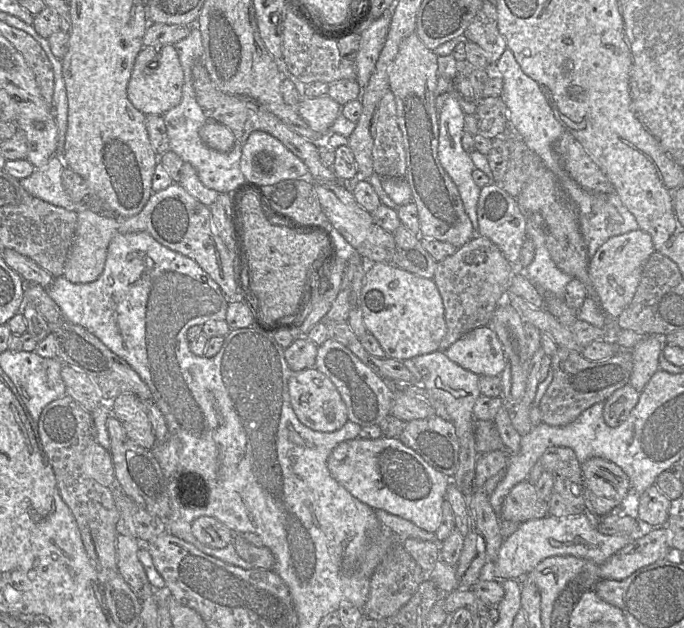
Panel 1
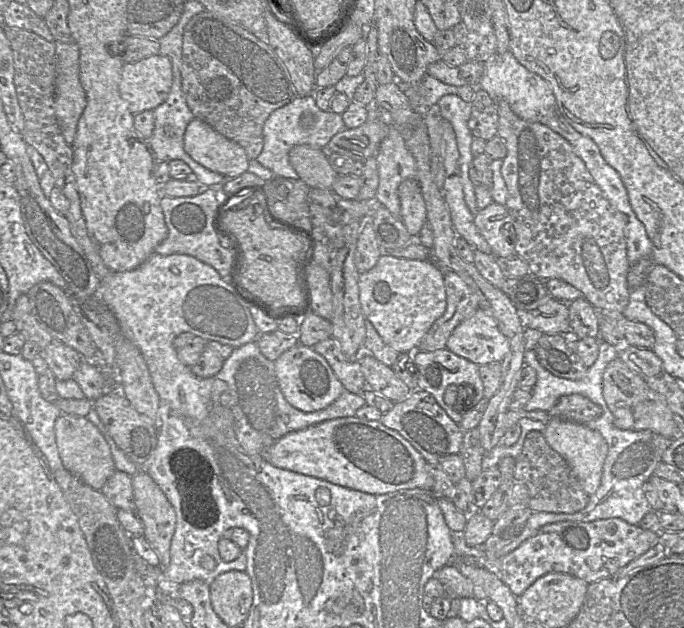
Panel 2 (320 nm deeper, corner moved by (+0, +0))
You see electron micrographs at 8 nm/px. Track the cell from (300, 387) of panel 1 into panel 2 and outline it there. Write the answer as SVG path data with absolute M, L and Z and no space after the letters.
M300 343L282 353L274 361L275 375L285 400L303 412L315 412L333 403L344 391L326 359L313 348Z

